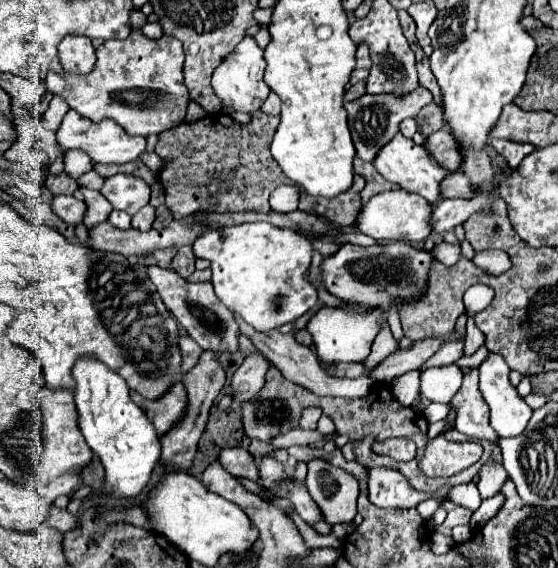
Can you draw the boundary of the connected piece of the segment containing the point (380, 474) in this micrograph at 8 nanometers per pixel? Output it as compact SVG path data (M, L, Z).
M371 468L369 474L369 500L381 508L411 508L421 500L445 496L451 486L445 485L437 492L419 492L415 490L407 478L391 468Z

